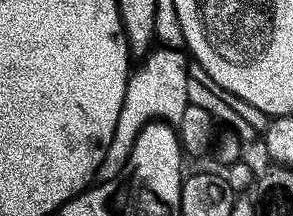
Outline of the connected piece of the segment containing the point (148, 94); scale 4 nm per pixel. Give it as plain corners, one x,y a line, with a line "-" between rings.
174,48
151,49
142,59
142,64
129,75
126,96
123,97
122,109
118,114
118,123
115,125
114,137
107,148
106,156
99,165
95,176
97,183
108,182
120,173
123,173
126,160
132,151
134,140
140,131
152,121
161,120
169,125
179,125
182,115
190,105
186,84
190,77
189,59
181,50

